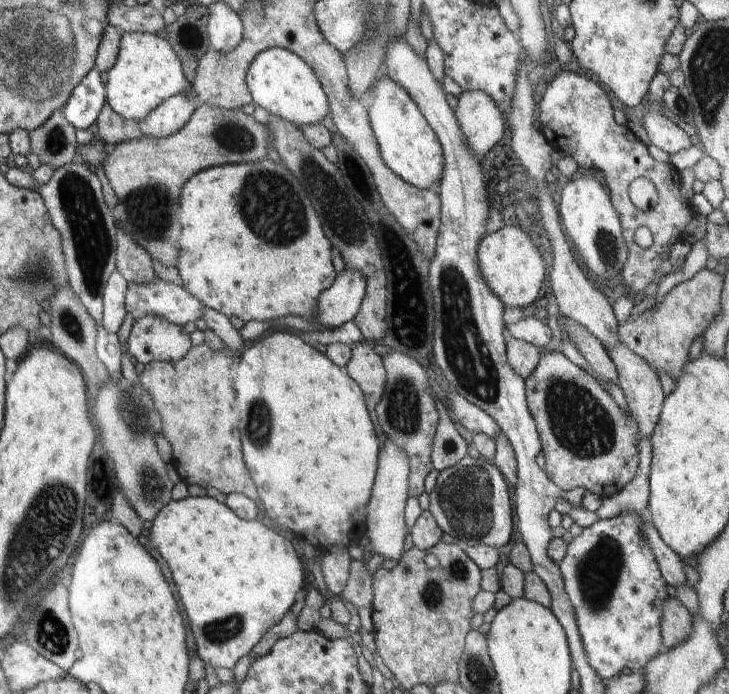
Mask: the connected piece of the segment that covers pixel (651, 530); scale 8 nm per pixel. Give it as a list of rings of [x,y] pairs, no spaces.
[[[643,522],[642,530],[646,542],[655,554],[656,562],[667,584],[675,588],[686,585],[684,566],[687,562],[681,559],[671,548],[668,548],[652,522]]]

